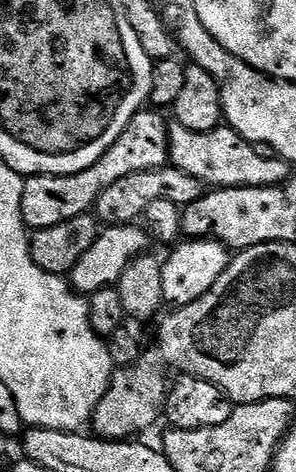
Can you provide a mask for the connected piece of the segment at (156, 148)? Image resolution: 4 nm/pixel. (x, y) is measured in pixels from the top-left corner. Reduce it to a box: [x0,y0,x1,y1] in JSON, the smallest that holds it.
[21,107,171,231]

